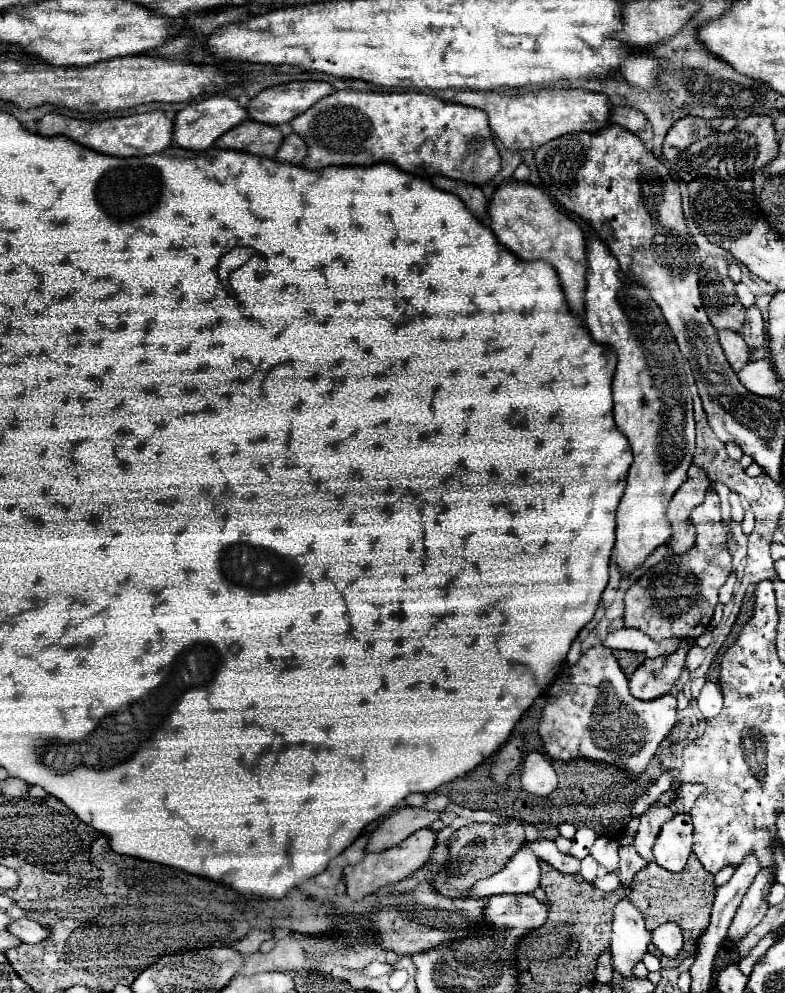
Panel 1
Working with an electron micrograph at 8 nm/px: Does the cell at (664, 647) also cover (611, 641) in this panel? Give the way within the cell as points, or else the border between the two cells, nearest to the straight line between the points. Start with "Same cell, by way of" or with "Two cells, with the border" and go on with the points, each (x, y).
Same cell, by way of (650, 645)

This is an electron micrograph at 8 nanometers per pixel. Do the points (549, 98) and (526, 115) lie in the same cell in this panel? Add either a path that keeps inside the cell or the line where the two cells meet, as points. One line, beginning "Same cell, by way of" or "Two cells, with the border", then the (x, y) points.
Same cell, by way of (528, 115)

